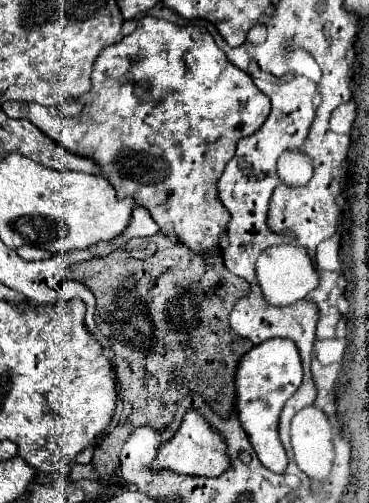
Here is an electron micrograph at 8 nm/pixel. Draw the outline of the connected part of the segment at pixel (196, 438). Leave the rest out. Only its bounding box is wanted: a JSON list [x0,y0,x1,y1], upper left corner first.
[154,411,230,477]

